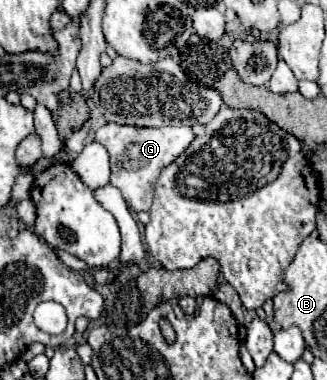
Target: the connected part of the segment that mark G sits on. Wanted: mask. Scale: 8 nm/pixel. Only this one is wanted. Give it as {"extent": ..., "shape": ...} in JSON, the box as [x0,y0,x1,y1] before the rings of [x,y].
{"extent":[95,123,195,211],"shape":[[[105,123],[95,131],[95,141],[107,147],[111,155],[111,183],[121,189],[127,205],[133,211],[149,211],[153,201],[155,177],[161,169],[175,161],[195,139],[189,125],[165,125],[165,127],[135,127]]]}

